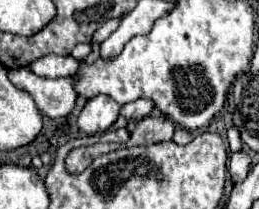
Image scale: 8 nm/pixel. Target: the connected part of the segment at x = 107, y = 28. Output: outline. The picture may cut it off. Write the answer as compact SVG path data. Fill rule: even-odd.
M119 17L117 19L109 19L109 21L105 21L99 29L97 29L97 33L93 35L93 41L105 41L117 27L119 27Z

